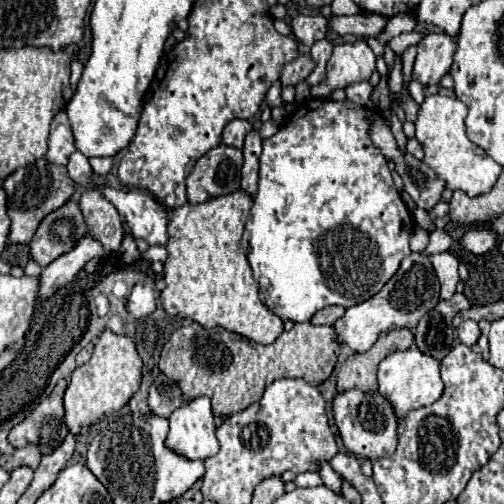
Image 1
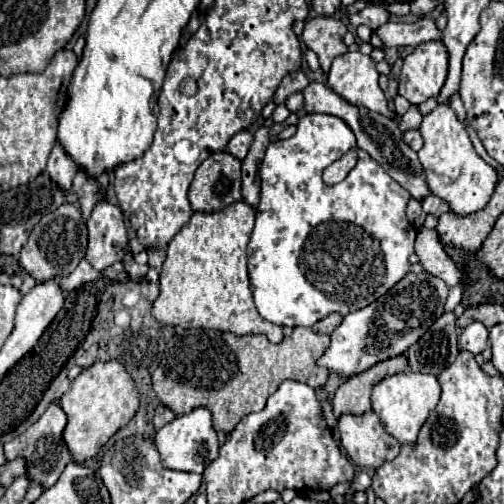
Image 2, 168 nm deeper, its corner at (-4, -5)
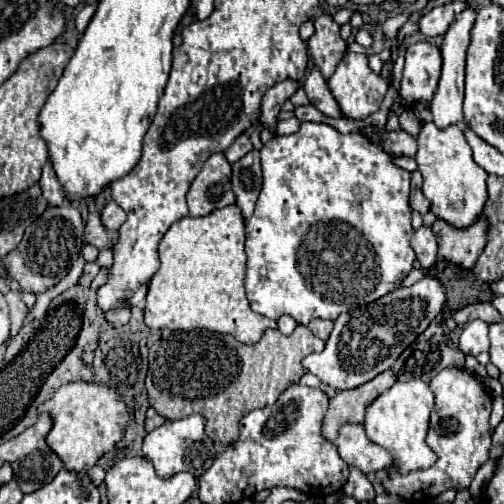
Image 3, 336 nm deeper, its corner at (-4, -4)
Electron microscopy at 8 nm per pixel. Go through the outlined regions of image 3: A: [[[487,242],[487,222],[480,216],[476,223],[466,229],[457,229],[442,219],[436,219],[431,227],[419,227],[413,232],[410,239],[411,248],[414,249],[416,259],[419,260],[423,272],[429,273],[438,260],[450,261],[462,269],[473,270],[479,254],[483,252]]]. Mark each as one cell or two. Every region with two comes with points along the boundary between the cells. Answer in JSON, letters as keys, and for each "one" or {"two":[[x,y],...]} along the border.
{"A":{"two":[[430,227],[436,238],[436,257],[438,259]]}}

